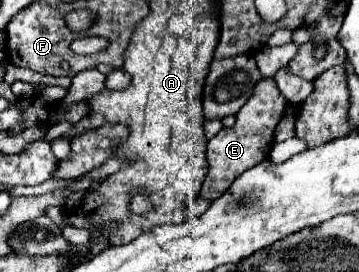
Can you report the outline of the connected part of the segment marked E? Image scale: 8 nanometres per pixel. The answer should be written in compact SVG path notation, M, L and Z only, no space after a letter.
M262 79L254 85L250 99L244 103L244 107L236 115L236 125L232 129L222 129L220 133L216 133L208 141L206 155L208 155L210 167L208 167L208 175L202 183L200 197L210 199L210 201L220 197L234 183L234 179L238 175L252 169L254 165L258 165L260 161L264 161L270 155L270 149L272 149L270 143L272 143L274 127L282 119L286 107L288 107L288 103L272 79L270 81Z

